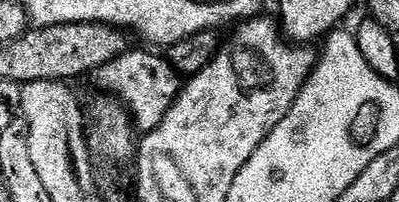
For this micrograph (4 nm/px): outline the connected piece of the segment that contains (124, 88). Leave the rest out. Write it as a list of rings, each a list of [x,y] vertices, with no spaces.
[[[153,50],[145,51],[149,52],[127,51],[98,68],[95,73],[100,91],[120,99],[129,109],[136,131],[141,134],[155,130],[159,122],[167,118],[167,110],[171,110],[183,87],[182,77],[164,55],[156,56]]]

